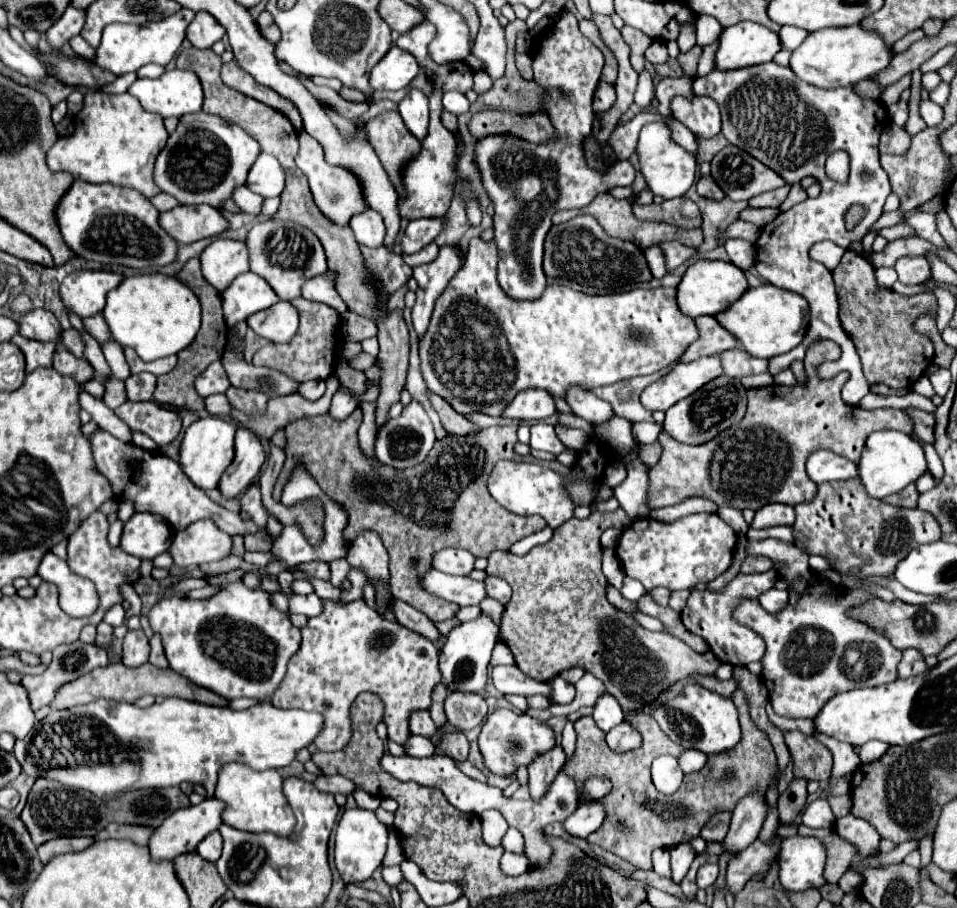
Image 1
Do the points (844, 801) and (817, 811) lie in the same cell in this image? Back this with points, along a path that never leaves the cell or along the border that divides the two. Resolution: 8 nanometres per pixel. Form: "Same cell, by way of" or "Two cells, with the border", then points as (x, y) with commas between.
Two cells, with the border (827, 799), (827, 801), (830, 803), (832, 812), (834, 813), (835, 820)

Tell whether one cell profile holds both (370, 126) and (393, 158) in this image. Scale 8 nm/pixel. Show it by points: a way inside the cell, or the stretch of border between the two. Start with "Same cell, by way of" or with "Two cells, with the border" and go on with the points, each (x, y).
Same cell, by way of (384, 142)

